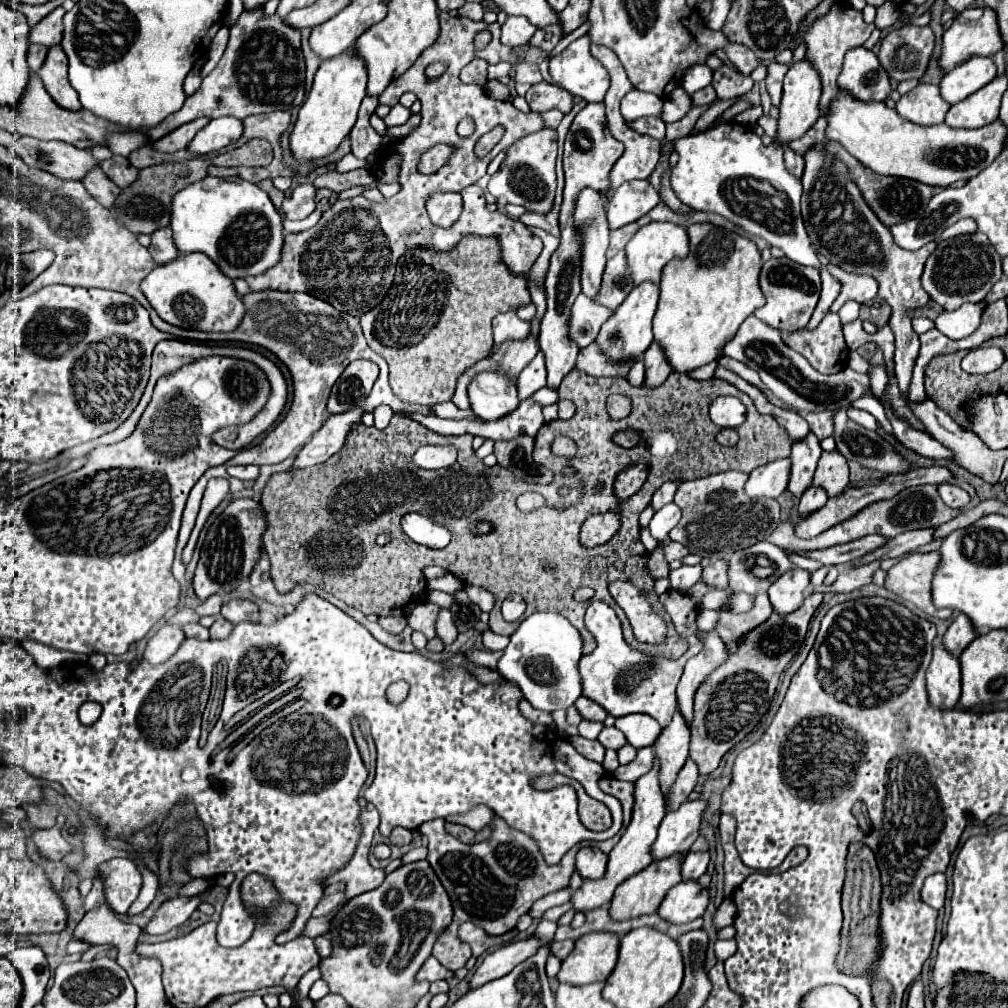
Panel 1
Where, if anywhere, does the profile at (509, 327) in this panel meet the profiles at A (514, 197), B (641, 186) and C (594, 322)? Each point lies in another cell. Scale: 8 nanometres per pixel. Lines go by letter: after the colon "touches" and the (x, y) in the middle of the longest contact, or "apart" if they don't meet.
A: apart
B: apart
C: apart

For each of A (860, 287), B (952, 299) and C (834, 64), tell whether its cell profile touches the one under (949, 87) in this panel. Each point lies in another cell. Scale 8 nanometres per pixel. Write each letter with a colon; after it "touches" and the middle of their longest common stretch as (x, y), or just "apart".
A: apart
B: apart
C: apart

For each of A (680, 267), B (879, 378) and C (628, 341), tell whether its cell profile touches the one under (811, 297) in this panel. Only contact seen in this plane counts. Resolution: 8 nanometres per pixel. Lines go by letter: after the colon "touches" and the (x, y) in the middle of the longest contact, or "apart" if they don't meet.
A: touches (760, 289)
B: apart
C: apart

